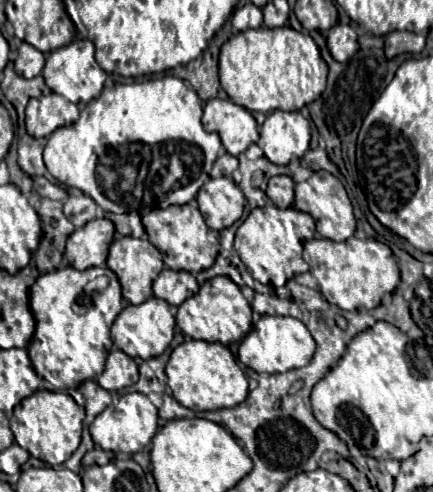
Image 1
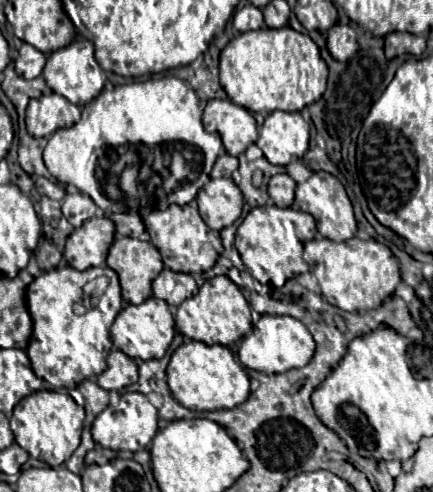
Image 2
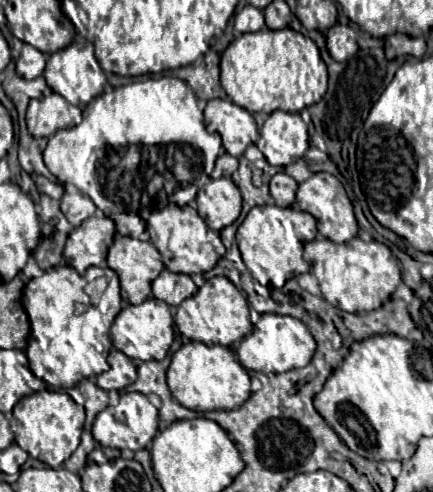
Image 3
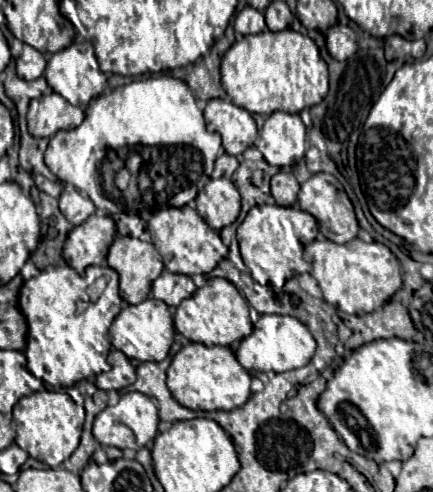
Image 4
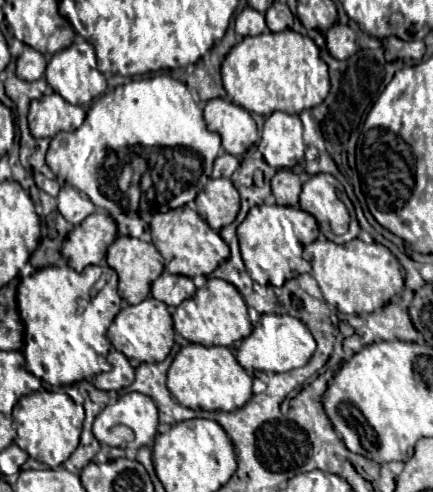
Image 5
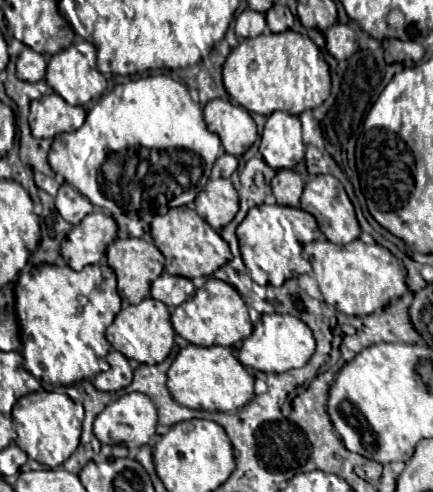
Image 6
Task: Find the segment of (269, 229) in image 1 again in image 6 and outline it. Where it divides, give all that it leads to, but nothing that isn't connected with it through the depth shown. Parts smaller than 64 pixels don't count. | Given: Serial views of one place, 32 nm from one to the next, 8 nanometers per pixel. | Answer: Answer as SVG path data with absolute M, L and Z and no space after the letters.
M260 204L248 210L236 234L240 240L240 252L242 252L242 260L246 264L247 272L257 284L280 286L286 278L312 272L310 262L302 258L302 246L304 242L318 240L320 230L318 230L316 218L304 212L302 208Z

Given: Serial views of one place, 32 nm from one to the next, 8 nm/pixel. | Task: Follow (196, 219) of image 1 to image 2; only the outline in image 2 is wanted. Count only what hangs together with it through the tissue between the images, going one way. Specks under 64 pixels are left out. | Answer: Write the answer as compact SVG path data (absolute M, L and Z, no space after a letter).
M170 204L166 210L154 210L144 218L144 226L150 234L150 242L160 250L164 266L174 272L206 272L214 266L222 248L218 234L204 224L194 204Z

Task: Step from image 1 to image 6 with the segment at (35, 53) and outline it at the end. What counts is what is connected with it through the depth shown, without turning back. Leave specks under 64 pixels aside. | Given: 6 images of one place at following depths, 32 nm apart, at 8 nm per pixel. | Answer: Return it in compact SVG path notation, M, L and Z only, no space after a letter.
M24 46L22 54L18 56L16 62L16 76L26 82L38 82L46 74L46 60L42 54L34 52L32 48Z

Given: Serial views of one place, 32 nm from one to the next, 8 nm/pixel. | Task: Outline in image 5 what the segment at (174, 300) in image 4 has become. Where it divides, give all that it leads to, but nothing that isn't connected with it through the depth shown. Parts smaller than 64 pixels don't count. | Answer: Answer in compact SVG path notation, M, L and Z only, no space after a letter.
M162 272L152 284L152 296L168 306L178 306L182 300L190 298L196 292L192 278L176 276L170 272Z

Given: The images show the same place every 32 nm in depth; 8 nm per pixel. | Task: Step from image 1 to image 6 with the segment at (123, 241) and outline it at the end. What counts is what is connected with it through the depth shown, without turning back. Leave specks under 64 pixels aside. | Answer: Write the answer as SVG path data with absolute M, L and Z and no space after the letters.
M116 238L108 246L108 266L118 276L118 294L128 300L128 304L140 304L150 296L150 284L164 272L164 256L160 250L142 238Z

